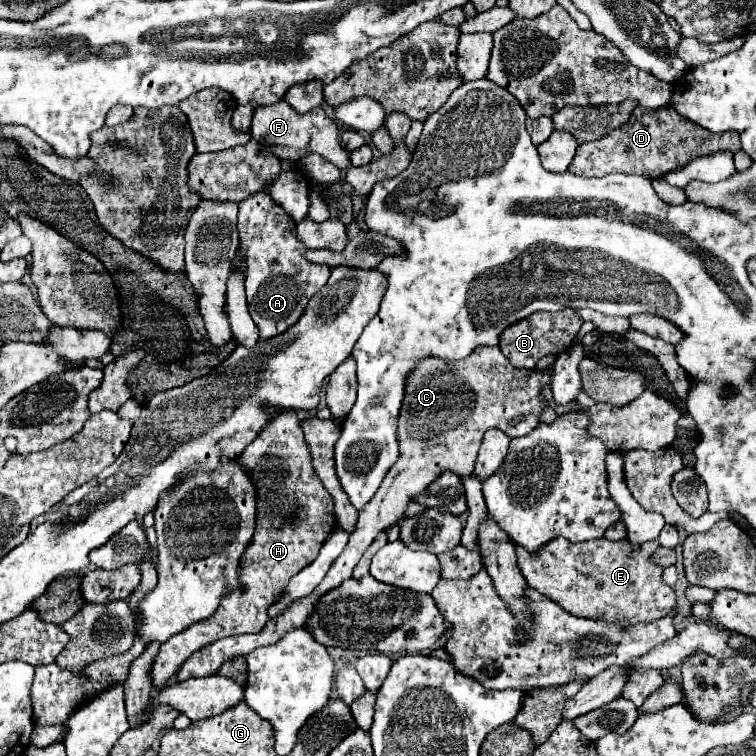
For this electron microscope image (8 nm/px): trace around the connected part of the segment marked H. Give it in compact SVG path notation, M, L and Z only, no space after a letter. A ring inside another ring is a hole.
M289 411L289 415L277 415L277 419L273 419L273 423L269 423L269 427L265 427L265 431L247 447L237 463L249 471L257 497L255 535L239 561L241 587L225 595L215 615L195 623L189 631L175 635L159 647L149 671L153 689L163 687L195 651L215 643L217 639L261 631L269 621L269 605L277 601L295 573L315 561L321 545L337 525L333 499L313 469L309 445L293 411ZM277 517L295 517L297 523L287 525L283 521L275 521Z

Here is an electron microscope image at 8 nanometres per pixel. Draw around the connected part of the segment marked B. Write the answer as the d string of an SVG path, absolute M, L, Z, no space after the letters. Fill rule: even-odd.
M563 309L563 311L555 311L555 313L547 313L547 311L537 311L513 325L509 325L501 337L499 337L499 347L501 353L515 365L515 367L529 367L533 369L537 365L537 361L545 355L559 355L571 349L573 339L577 337L579 329L581 329L583 319L577 315L577 309Z

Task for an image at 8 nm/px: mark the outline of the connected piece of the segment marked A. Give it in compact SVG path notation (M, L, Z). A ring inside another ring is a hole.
M267 193L251 195L239 203L239 253L237 265L245 269L245 293L251 319L259 327L259 337L269 339L291 327L305 311L313 293L317 293L329 279L327 265L309 263L305 259L307 247L297 239L296 223L287 217L281 205L269 199Z

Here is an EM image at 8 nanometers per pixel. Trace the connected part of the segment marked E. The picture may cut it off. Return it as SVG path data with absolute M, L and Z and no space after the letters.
M603 537L583 541L583 543L569 543L567 539L553 539L537 555L529 555L527 551L521 551L521 547L517 547L517 563L529 587L551 597L565 611L577 617L619 621L625 625L639 623L639 621L651 623L651 621L665 617L667 611L671 611L675 605L675 591L661 581L663 569L651 561L651 555L657 547L659 543L655 541L655 543L645 543L645 547L641 547L639 551L629 551L629 543L607 541Z

